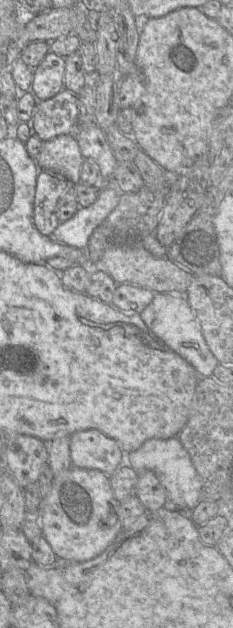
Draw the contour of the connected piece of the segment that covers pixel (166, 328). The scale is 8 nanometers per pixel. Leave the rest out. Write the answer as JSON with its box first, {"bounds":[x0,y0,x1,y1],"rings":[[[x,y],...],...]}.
{"bounds":[140,293,217,377],"rings":[[[155,293],[151,303],[140,313],[152,334],[166,347],[181,356],[202,377],[211,377],[217,365],[216,357],[208,347],[201,325],[184,293]]]}

